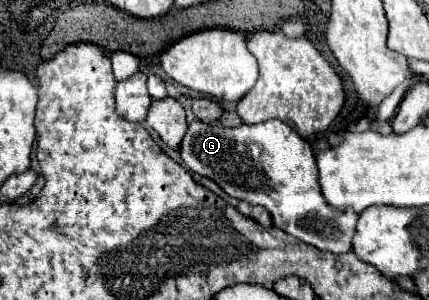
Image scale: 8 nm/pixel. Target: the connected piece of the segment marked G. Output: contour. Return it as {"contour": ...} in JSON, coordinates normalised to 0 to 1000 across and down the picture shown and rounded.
{"contour":[[[634,397],[601,417],[555,417],[545,430],[513,410],[452,403],[438,417],[420,517],[443,570],[494,597],[527,650],[620,690],[639,757],[653,757],[671,783],[746,837],[821,837],[834,717],[821,717],[821,703],[779,703],[779,690],[755,677],[727,490],[662,403]]]}

